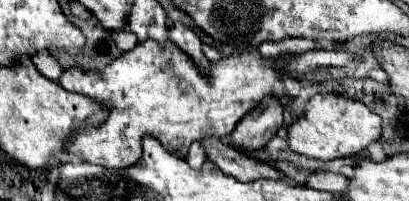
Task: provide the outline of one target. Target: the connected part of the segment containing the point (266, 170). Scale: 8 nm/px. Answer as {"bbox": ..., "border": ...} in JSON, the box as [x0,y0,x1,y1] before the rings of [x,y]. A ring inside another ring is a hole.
{"bbox":[199,137,283,181],"border":[[[207,137],[199,141],[207,153],[207,161],[215,163],[221,171],[227,171],[231,177],[239,181],[253,179],[283,179],[283,175],[265,161],[259,161],[247,153],[239,153],[229,143],[215,137]]]}

